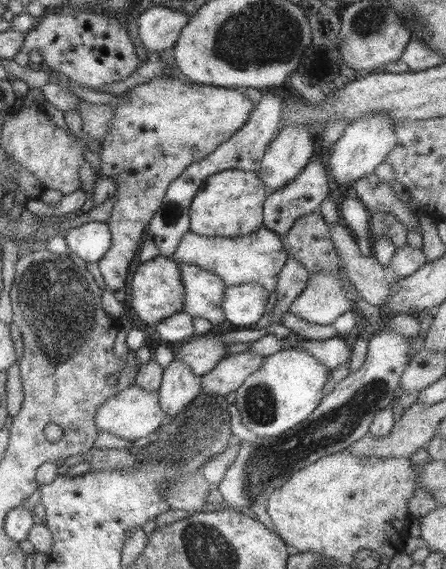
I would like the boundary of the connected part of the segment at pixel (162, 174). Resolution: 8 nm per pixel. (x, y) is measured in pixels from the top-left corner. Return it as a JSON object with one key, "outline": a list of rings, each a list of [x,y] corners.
{"outline":[[[164,75],[156,76],[149,82],[144,84],[138,84],[130,88],[125,93],[118,96],[126,95],[126,104],[120,106],[119,104],[114,105],[111,109],[112,122],[109,124],[108,133],[105,133],[104,137],[98,139],[102,145],[102,154],[100,154],[101,168],[98,176],[101,177],[113,177],[118,181],[115,202],[113,205],[113,210],[107,221],[111,229],[112,243],[110,249],[104,254],[104,257],[98,262],[100,273],[103,275],[103,279],[107,287],[112,291],[115,297],[121,302],[126,299],[126,290],[128,280],[128,275],[130,275],[130,265],[134,261],[134,257],[139,254],[139,250],[146,238],[146,231],[149,228],[149,223],[153,218],[154,212],[160,207],[164,195],[166,195],[168,186],[174,181],[188,166],[197,162],[199,159],[204,159],[209,153],[212,153],[221,143],[228,141],[231,135],[234,135],[250,118],[252,110],[254,110],[254,101],[250,100],[245,94],[243,89],[237,88],[225,88],[222,86],[211,86],[211,85],[200,85],[189,83],[187,80],[181,77],[165,77]]]}

